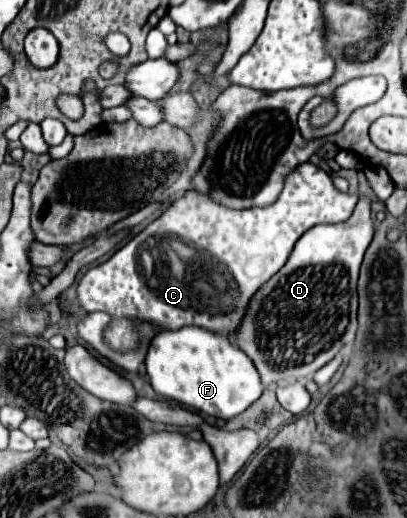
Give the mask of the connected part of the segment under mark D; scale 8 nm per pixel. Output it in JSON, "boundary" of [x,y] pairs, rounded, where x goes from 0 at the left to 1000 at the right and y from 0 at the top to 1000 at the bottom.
{"boundary":[[[889,378],[865,421],[850,425],[850,429],[835,429],[835,432],[781,432],[771,436],[767,444],[757,444],[722,475],[717,483],[717,498],[713,506],[698,510],[698,521],[688,521],[688,529],[673,529],[654,552],[644,552],[639,564],[629,564],[629,575],[619,575],[619,591],[609,591],[609,614],[600,614],[600,629],[590,637],[590,660],[600,660],[600,680],[619,691],[624,707],[634,710],[639,718],[639,730],[649,741],[663,741],[663,737],[698,737],[708,734],[708,726],[717,730],[762,730],[776,714],[786,714],[796,703],[806,703],[845,664],[855,660],[870,660],[875,653],[875,598],[880,598],[880,564],[875,564],[875,544],[880,544],[880,521],[885,521],[885,510],[889,510],[889,498],[894,498],[894,486],[899,479],[909,475],[914,467],[914,456],[919,456],[919,429],[909,421],[909,394],[914,394],[914,382],[909,378]]]}

